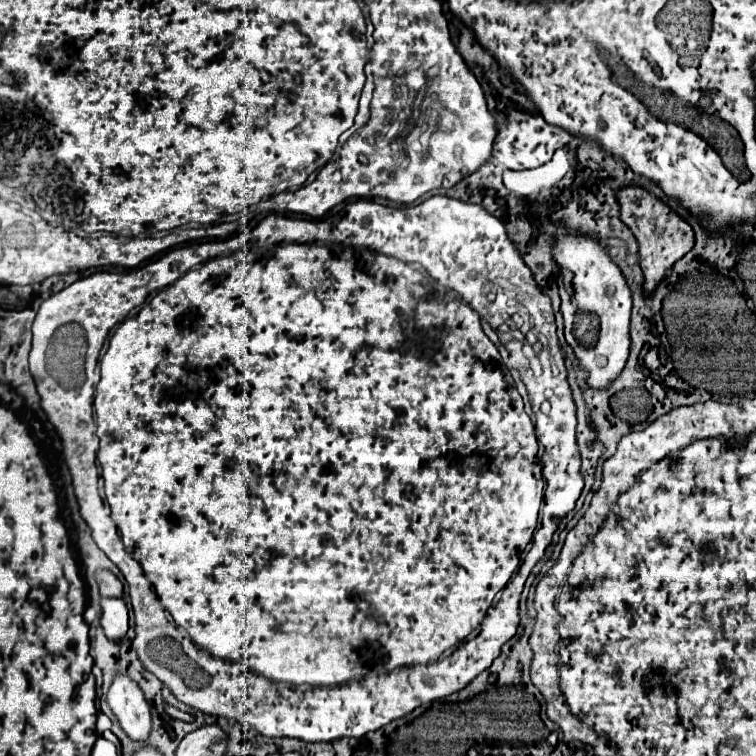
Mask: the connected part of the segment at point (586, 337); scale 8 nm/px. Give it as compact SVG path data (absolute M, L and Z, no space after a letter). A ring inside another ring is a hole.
M560 227L554 259L560 265L558 287L562 297L566 341L574 349L574 355L586 373L586 385L594 391L602 391L618 379L630 355L630 289L622 277L622 271L612 263L602 245L586 235L570 235L570 231ZM568 283L574 287L572 299L566 289Z

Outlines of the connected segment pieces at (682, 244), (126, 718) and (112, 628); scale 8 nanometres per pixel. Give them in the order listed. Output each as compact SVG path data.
M626 187L618 191L618 203L622 207L622 221L632 229L634 237L640 245L640 267L644 273L644 297L652 297L654 289L664 281L666 271L682 259L694 245L694 231L692 227L680 219L672 209L668 209L660 199L652 193L644 191L642 187Z
M116 675L108 691L108 705L130 739L136 743L144 743L148 739L152 727L150 705L146 703L142 689L130 677Z
M102 599L102 629L110 641L122 641L128 633L128 607L122 599Z

